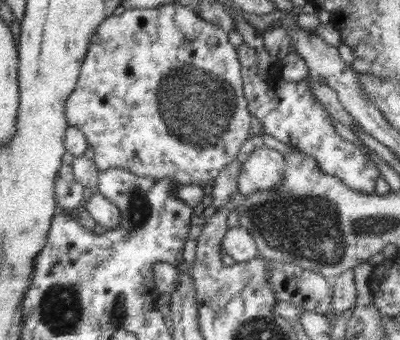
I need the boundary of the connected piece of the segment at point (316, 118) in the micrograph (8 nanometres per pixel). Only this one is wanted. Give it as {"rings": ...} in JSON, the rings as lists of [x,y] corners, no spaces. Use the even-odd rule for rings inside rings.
{"rings":[[[245,43],[237,46],[235,52],[240,64],[247,111],[258,120],[262,132],[310,156],[322,173],[336,177],[349,189],[366,195],[374,194],[375,181],[380,174],[378,169],[356,145],[343,141],[336,134],[331,118],[313,95],[307,93],[306,88],[299,82],[282,80],[276,67],[268,71],[266,79],[260,77],[254,63],[254,48],[246,46]]]}

